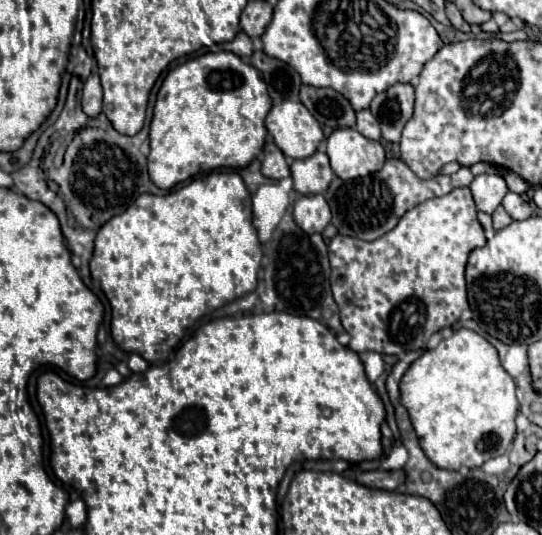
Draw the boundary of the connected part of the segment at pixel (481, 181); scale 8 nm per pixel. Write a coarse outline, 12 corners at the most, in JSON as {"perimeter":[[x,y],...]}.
{"perimeter":[[477,175],[469,189],[489,215],[509,191],[501,175]]}

